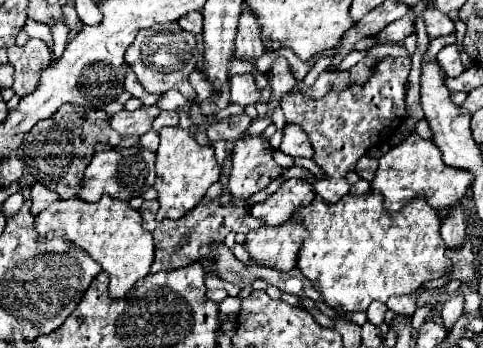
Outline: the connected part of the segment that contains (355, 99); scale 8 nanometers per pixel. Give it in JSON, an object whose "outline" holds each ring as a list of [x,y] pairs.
{"outline":[[[388,56],[374,66],[372,76],[364,84],[352,84],[346,90],[328,92],[318,100],[302,94],[282,96],[282,110],[286,120],[290,124],[298,124],[314,146],[312,160],[322,168],[324,176],[314,176],[310,184],[326,204],[336,204],[342,196],[348,194],[350,184],[346,182],[346,174],[354,170],[358,158],[404,124],[408,72],[410,58]]]}

